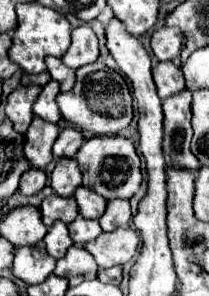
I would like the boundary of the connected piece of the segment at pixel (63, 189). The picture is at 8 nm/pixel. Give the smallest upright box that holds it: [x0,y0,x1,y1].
[51,160,81,198]

